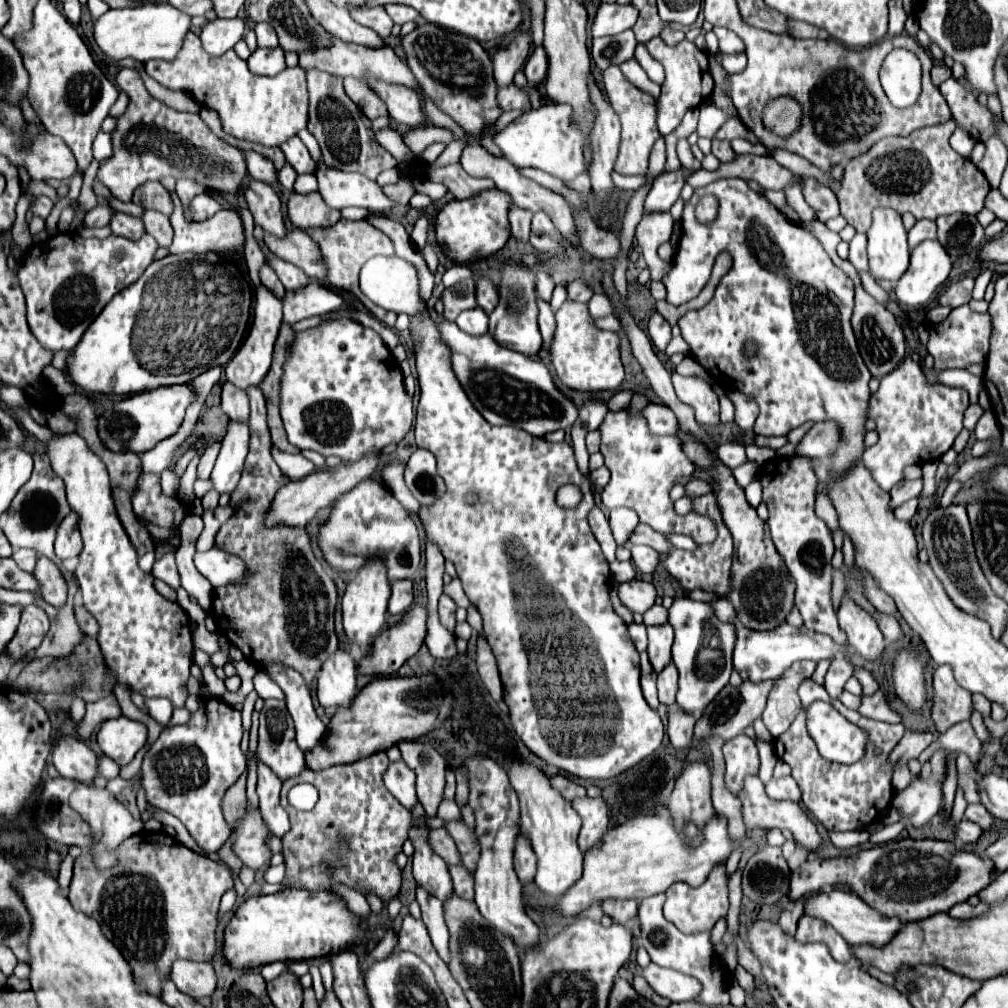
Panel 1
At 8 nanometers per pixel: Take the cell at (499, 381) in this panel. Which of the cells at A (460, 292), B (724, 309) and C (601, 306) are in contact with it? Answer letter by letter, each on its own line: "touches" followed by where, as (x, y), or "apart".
A: touches (447, 320)
B: apart
C: apart

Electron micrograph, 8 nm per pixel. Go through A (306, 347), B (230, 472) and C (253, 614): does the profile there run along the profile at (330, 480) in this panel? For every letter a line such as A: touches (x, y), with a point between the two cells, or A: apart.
A: touches (362, 457)
B: apart
C: touches (277, 525)

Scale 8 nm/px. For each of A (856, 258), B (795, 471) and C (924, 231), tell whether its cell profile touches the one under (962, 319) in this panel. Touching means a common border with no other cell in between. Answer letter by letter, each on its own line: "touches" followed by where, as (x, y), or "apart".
A: apart
B: apart
C: apart

